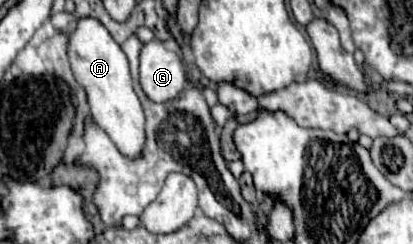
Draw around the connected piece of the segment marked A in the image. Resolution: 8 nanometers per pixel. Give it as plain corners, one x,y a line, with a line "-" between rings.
83,18
77,22
69,36
69,62
77,82
87,90
93,122
107,132
123,156
139,158
145,148
145,114
133,90
127,56
99,20

